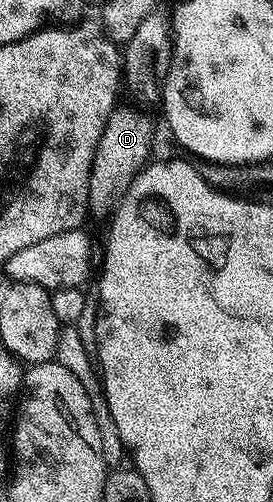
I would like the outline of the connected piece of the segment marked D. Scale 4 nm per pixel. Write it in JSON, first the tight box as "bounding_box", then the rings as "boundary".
{"bounding_box":[88,107,154,217],"boundary":[[[115,107],[107,118],[107,126],[103,126],[103,134],[95,150],[95,158],[91,162],[88,211],[90,217],[112,217],[113,209],[125,197],[125,191],[131,186],[131,182],[139,175],[141,169],[150,163],[154,155],[153,120],[147,113],[140,112],[145,110],[137,108]]]}

